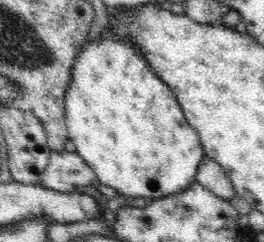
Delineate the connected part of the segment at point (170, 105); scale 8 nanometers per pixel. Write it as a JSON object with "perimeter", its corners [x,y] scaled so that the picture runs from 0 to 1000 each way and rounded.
{"perimeter":[[[420,95],[386,140],[356,165],[322,161],[269,269],[239,426],[258,574],[364,715],[371,748],[439,781],[451,810],[568,826],[701,789],[739,752],[746,682],[777,649],[746,545],[712,512],[663,380],[572,285],[523,194],[492,161],[447,153]]]}

